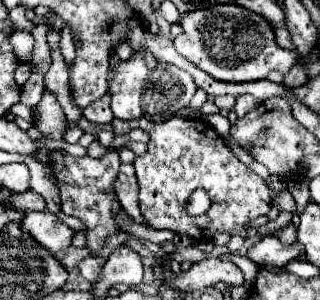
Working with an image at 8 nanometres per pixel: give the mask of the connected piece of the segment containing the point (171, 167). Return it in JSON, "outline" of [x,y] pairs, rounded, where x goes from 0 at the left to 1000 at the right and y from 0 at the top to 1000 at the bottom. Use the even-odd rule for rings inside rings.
{"outline":[[[534,390],[509,410],[353,397],[347,423],[359,450],[403,450],[416,430],[466,443],[459,503],[422,523],[416,557],[434,603],[434,697],[478,763],[522,763],[634,810],[684,777],[766,783],[759,757],[778,730],[841,710],[847,657],[828,603],[766,557],[634,397]],[[609,630],[641,630],[659,657],[653,703],[622,723],[584,710],[584,663]]]}

